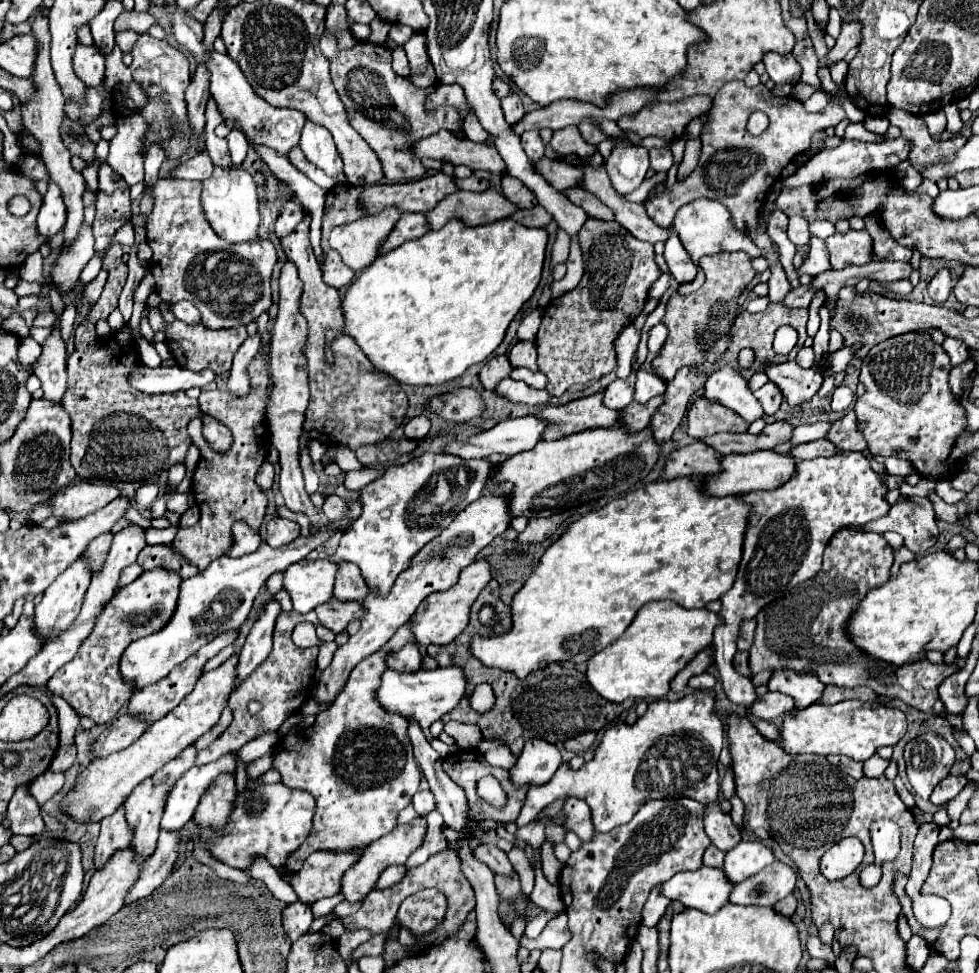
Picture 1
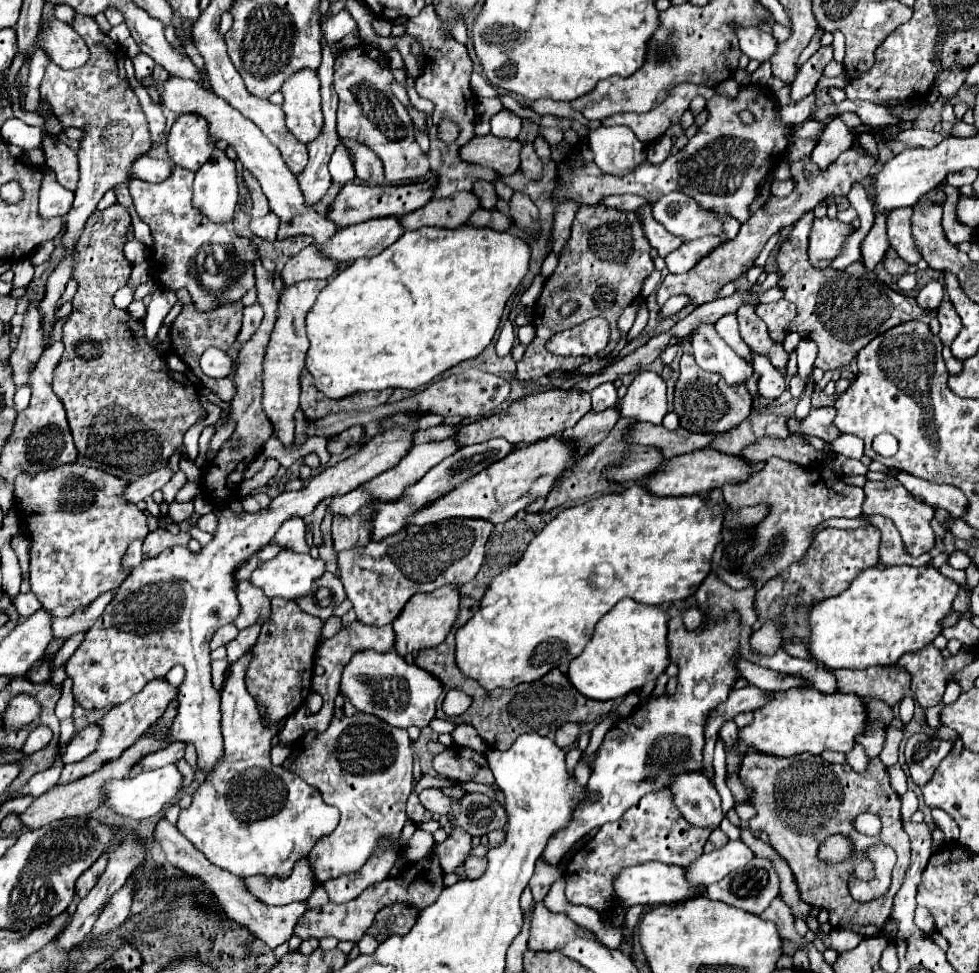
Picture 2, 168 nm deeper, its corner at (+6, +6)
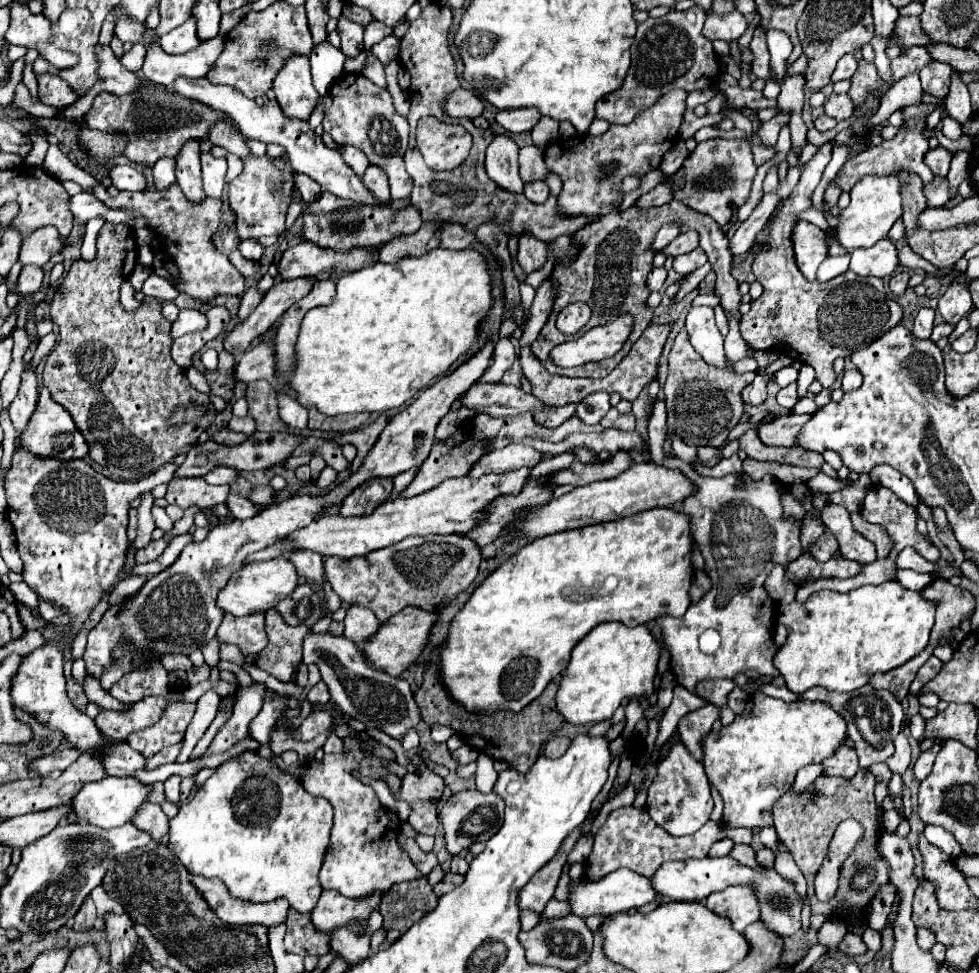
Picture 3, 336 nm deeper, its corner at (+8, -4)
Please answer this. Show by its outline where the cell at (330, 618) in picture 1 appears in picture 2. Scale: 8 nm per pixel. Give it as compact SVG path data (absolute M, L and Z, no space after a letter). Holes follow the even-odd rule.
M326 572L318 582L314 582L314 590L310 590L310 594L302 598L298 606L320 620L328 620L334 614L334 608L340 606L344 600L346 592L340 578L332 572Z

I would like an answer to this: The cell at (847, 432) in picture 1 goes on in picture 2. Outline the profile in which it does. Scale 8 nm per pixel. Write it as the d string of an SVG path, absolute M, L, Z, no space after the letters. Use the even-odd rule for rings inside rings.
M836 408L810 410L806 420L802 420L802 422L796 422L796 418L790 416L788 418L790 432L802 432L802 434L818 436L824 442L834 442L836 438L842 436L842 432L834 426L834 416L836 416Z

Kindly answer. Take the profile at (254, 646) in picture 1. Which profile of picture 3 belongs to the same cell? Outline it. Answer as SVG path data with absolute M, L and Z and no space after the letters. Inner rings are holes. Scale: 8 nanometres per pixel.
M246 752L242 754L240 758L236 760L230 760L226 764L222 764L218 768L218 772L214 776L210 776L202 788L198 790L198 794L180 806L178 814L170 820L170 842L168 842L168 848L172 848L172 852L176 854L176 858L190 870L190 872L196 872L196 874L202 874L202 876L208 876L208 878L218 878L226 884L230 896L234 900L242 900L242 902L270 902L270 900L276 900L276 898L286 898L290 902L292 908L296 908L298 912L310 912L320 894L322 894L322 886L318 882L318 872L322 868L322 862L324 862L324 854L328 850L328 842L330 842L330 830L332 830L332 806L328 800L324 798L316 798L312 794L308 794L304 788L302 788L302 782L298 778L294 778L292 774L280 770L274 762L270 760L264 760L258 756L258 752Z

